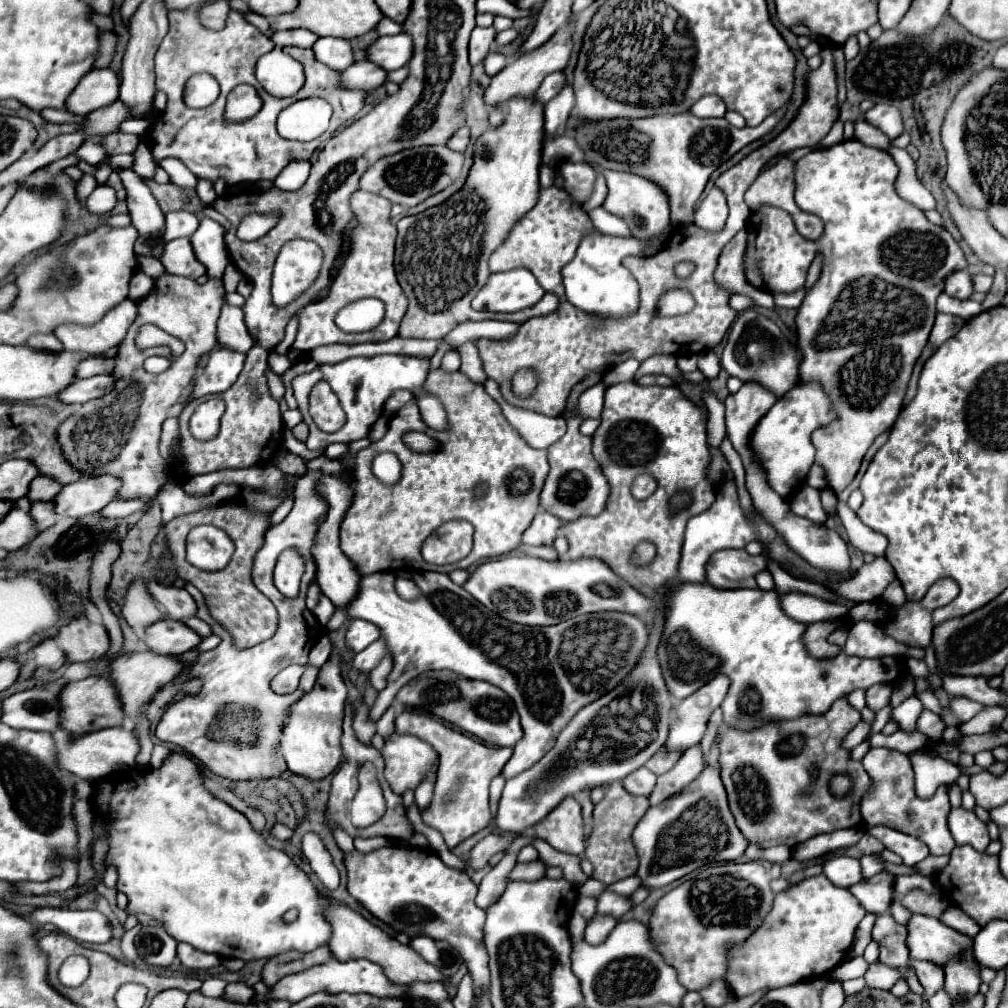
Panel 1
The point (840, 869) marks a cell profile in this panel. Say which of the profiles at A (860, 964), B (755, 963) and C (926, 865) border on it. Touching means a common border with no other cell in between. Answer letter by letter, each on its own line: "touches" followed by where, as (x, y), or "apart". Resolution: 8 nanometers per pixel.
A: apart
B: touches (833, 882)
C: apart

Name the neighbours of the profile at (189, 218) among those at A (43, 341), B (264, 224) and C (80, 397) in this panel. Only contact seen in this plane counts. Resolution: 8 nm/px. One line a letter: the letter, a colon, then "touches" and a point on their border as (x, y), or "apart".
A: apart
B: apart
C: apart

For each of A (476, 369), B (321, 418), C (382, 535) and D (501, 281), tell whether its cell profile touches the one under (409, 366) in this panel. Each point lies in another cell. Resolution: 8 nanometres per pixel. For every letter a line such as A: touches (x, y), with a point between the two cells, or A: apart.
A: apart
B: touches (338, 402)
C: touches (424, 381)
D: apart

